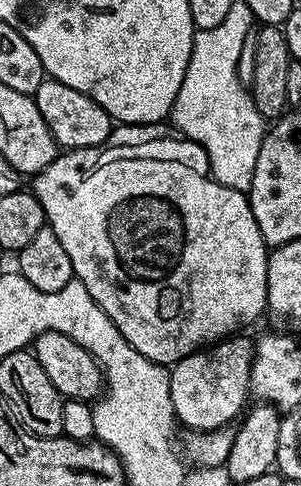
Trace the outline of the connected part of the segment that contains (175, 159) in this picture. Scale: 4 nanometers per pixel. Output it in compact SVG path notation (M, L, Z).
M143 123L141 125L118 125L111 130L110 136L99 147L63 150L43 171L33 176L32 193L40 201L46 214L47 224L60 237L60 245L68 253L72 261L74 278L80 280L92 293L92 301L112 317L116 329L144 357L154 363L173 365L188 357L194 351L201 351L235 333L241 332L242 327L254 323L267 310L266 297L266 265L268 248L262 239L260 229L256 225L256 217L252 217L250 201L245 191L228 189L228 185L220 185L207 172L210 162L204 149L196 141L179 133L173 126L161 123Z

